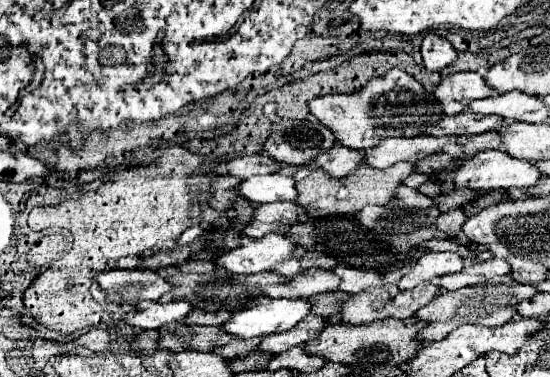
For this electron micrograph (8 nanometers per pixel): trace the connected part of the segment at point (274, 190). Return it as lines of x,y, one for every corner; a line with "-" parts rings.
282,173
264,175
264,177
250,177
250,179
242,181
240,193
256,205
298,199
296,179
290,175
282,175

